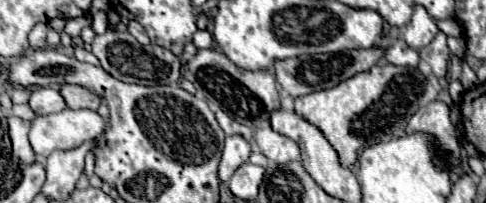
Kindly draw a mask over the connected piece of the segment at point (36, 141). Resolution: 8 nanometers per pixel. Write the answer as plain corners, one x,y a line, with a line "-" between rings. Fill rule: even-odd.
63,109
47,117
31,121
29,143
39,157
49,157
55,149
73,149
85,141
99,137
105,121
91,109

